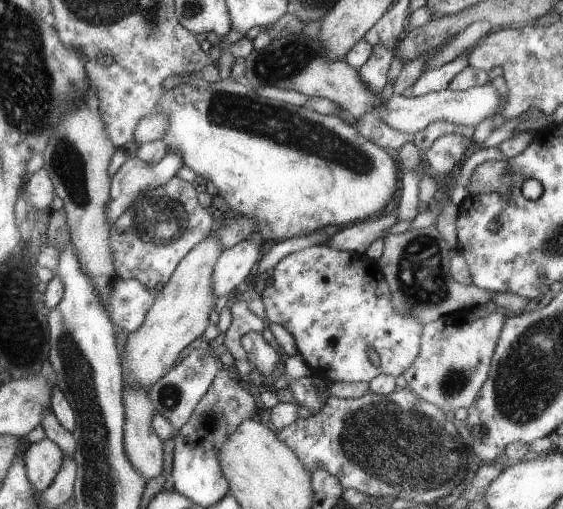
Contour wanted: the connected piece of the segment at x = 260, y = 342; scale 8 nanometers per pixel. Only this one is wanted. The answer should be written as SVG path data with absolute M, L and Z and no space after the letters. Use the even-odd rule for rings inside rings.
M254 329L245 332L240 339L241 345L245 350L247 359L249 360L251 369L257 369L257 371L263 375L266 382L270 380L277 362L281 359L276 349L273 349L263 336L261 332Z

